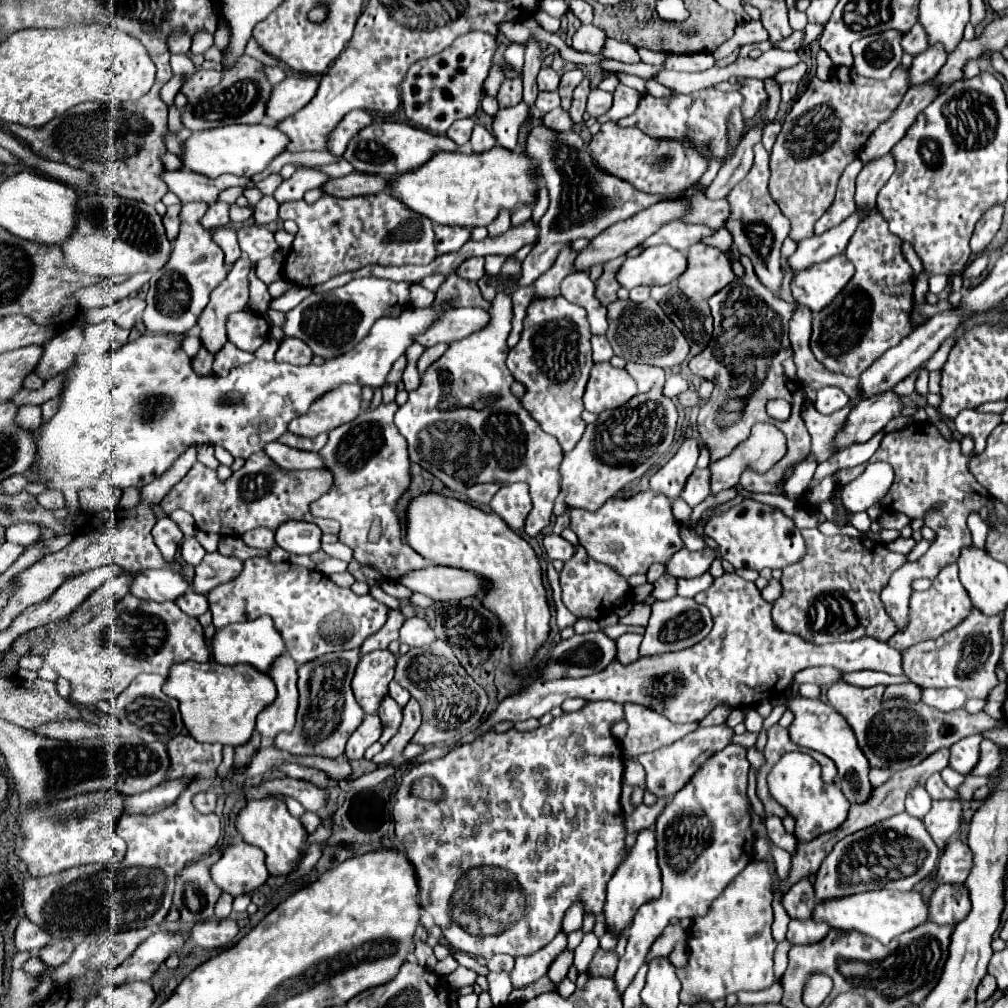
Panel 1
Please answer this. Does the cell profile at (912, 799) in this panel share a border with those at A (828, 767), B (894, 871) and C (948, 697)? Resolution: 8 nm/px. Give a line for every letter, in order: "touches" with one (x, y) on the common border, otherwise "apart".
A: apart
B: touches (912, 815)
C: apart

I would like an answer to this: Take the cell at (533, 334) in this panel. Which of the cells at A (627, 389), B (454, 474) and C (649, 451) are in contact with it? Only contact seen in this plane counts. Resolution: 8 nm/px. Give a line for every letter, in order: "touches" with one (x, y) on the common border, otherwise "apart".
A: touches (585, 386)
B: touches (541, 426)
C: touches (578, 441)

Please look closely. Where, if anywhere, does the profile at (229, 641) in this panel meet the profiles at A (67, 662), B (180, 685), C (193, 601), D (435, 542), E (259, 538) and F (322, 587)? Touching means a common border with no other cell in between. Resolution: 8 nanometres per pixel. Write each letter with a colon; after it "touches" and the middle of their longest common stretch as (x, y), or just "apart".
A: touches (210, 650)
B: touches (240, 663)
C: apart
D: apart
E: apart
F: touches (255, 619)

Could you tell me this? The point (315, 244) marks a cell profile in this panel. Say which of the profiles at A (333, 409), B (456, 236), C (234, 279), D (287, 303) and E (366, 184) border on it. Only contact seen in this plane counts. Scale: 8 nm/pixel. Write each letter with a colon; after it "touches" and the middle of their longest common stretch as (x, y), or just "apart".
A: apart
B: touches (434, 240)
C: apart
D: touches (302, 285)
E: touches (354, 196)

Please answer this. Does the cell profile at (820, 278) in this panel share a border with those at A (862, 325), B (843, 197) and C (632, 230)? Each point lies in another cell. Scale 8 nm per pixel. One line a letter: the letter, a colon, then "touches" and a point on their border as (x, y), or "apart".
A: touches (844, 287)
B: apart
C: apart

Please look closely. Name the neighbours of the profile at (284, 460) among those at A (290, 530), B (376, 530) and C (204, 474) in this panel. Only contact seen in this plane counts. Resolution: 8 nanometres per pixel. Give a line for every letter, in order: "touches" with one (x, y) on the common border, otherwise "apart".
A: apart
B: touches (321, 458)
C: touches (286, 469)

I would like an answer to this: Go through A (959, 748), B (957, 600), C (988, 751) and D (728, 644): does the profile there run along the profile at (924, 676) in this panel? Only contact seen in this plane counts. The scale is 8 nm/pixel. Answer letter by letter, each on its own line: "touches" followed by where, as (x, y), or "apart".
A: apart
B: touches (942, 633)
C: apart
D: touches (902, 663)

